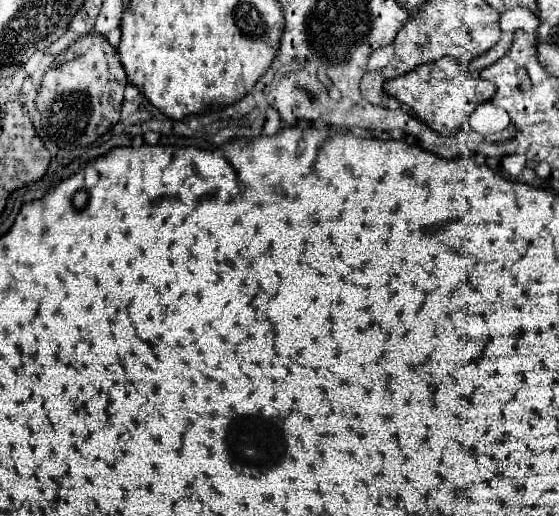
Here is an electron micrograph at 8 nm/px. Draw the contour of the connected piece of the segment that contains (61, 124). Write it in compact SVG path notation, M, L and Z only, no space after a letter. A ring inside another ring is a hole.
M102 34L82 36L76 44L72 44L72 48L68 48L66 54L66 60L58 60L46 70L34 104L40 112L44 132L50 134L50 140L56 146L64 148L74 144L84 148L118 124L128 80L116 50Z

